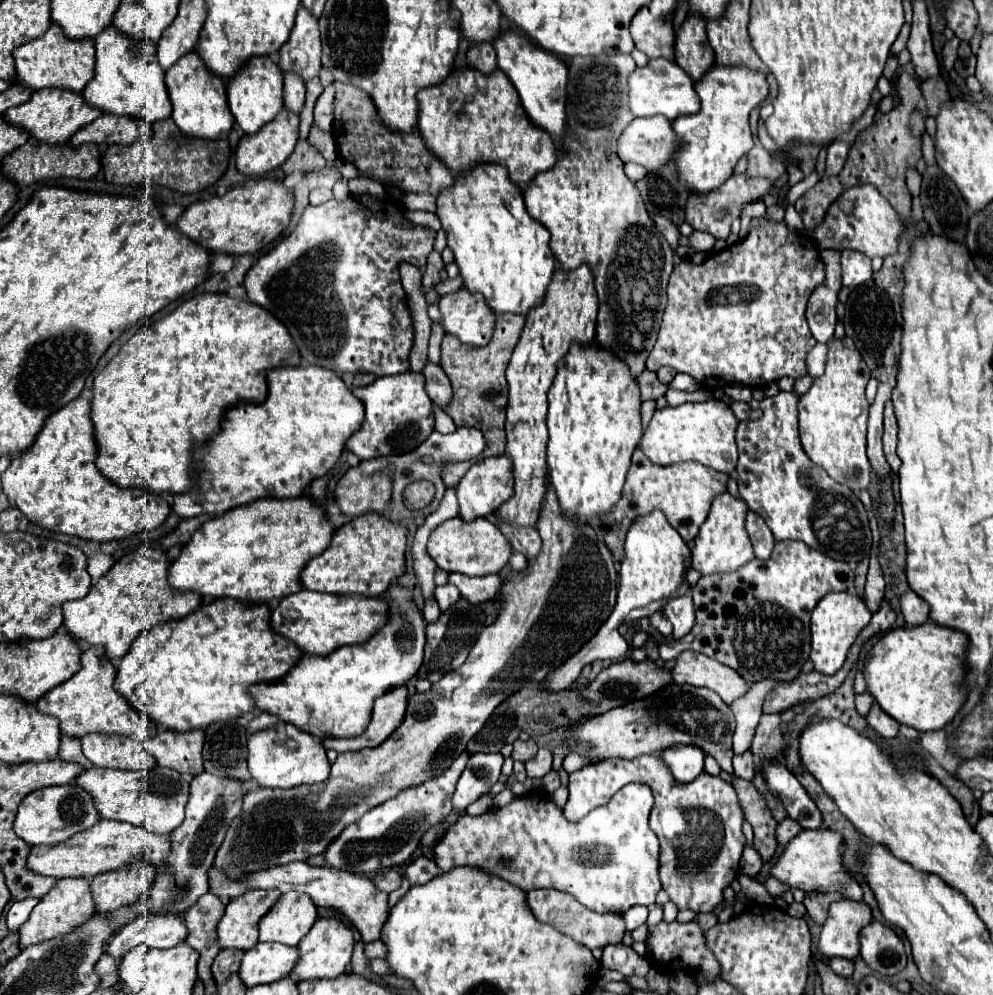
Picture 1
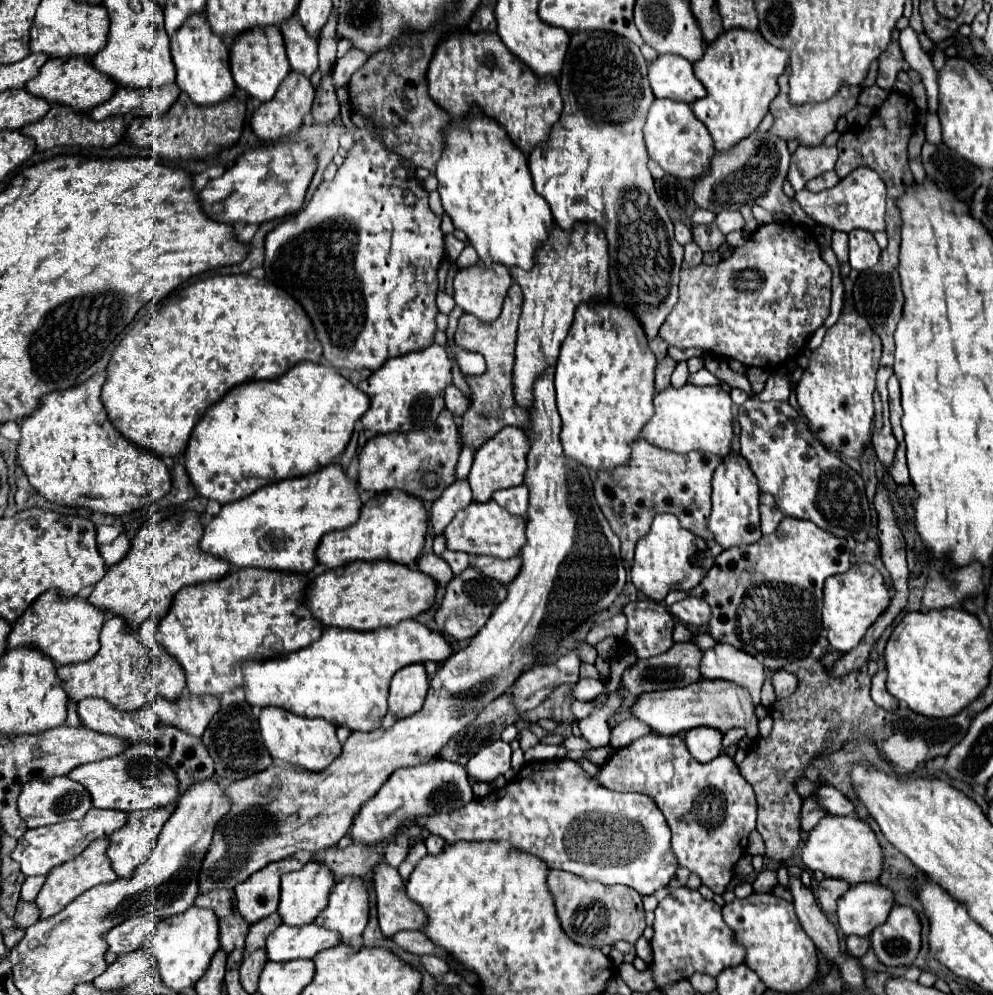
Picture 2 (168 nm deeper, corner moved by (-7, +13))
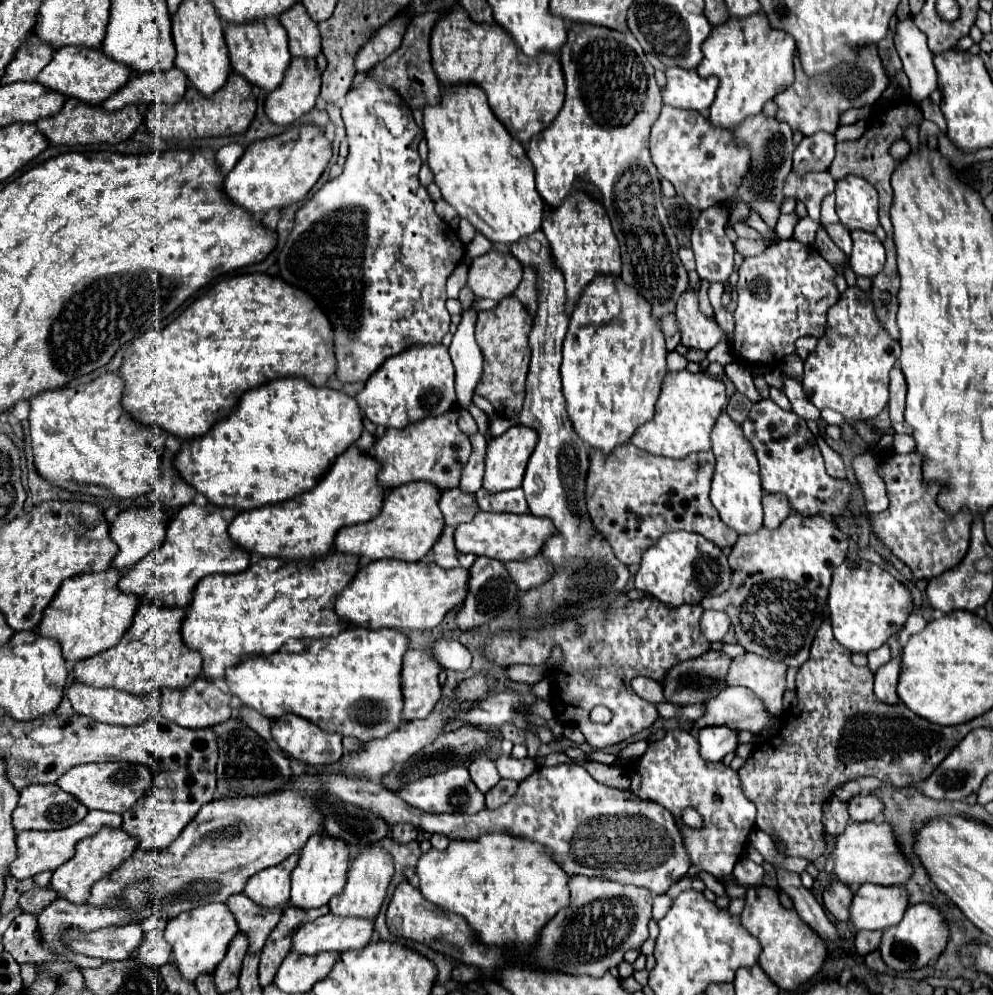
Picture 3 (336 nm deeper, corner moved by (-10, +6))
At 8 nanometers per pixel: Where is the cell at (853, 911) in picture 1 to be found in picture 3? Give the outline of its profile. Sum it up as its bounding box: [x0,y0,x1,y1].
[850,883,908,931]

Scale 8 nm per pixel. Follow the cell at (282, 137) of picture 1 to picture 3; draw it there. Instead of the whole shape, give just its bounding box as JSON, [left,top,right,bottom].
[264,59,320,127]

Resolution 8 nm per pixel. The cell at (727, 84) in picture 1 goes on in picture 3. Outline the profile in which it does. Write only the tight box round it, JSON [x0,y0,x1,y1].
[698,13,796,131]

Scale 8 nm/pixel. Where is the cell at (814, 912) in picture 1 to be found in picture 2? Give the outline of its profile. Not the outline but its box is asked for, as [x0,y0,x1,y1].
[817,878,849,912]

